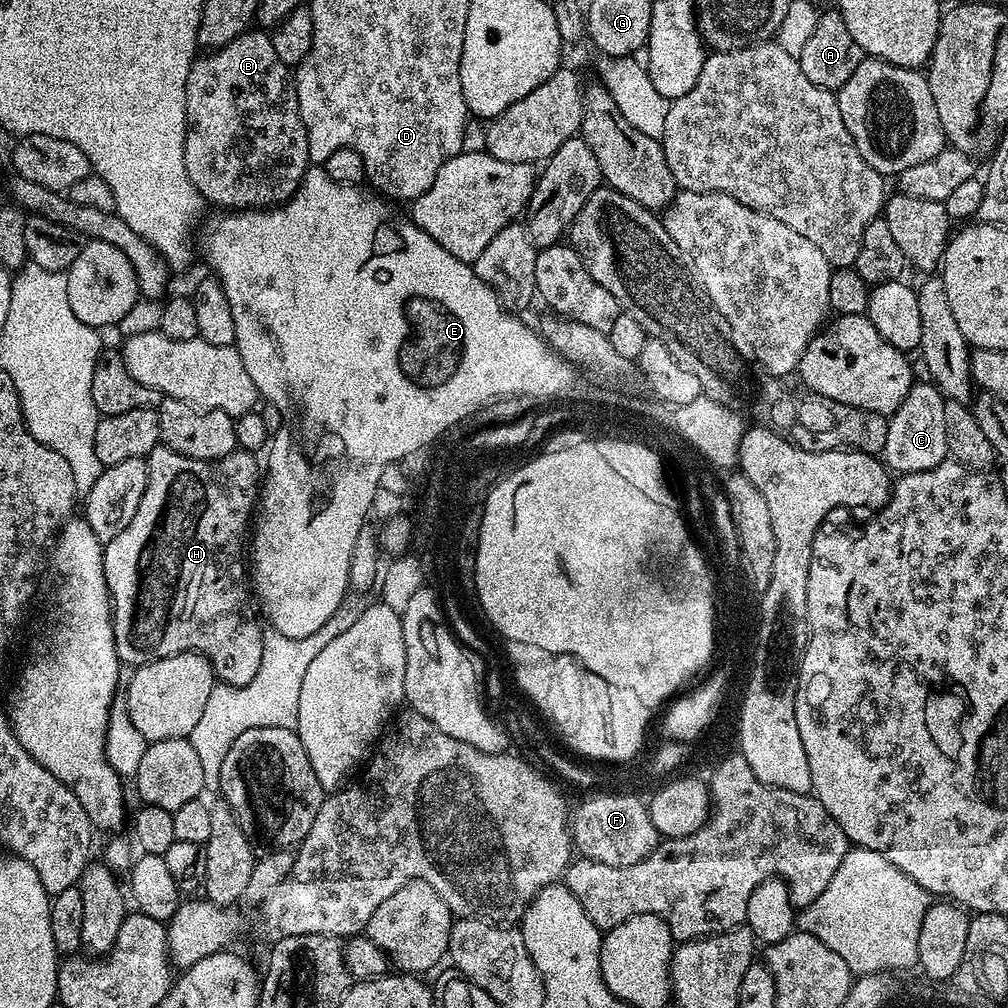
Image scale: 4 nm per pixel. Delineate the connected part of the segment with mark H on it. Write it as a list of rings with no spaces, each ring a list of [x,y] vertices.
[[[157,446],[146,459],[148,477],[142,500],[138,502],[138,510],[134,510],[134,518],[130,518],[130,526],[126,526],[126,530],[122,530],[122,534],[118,534],[113,540],[104,544],[104,578],[111,605],[112,634],[116,657],[120,659],[121,665],[139,666],[154,662],[158,658],[170,658],[174,654],[199,652],[210,662],[215,679],[219,683],[231,684],[233,688],[241,688],[254,678],[254,674],[258,674],[258,666],[262,664],[262,650],[264,649],[264,632],[262,627],[260,628],[261,621],[259,619],[256,621],[252,617],[251,610],[248,609],[250,584],[246,579],[246,533],[249,531],[250,521],[253,519],[254,509],[258,504],[258,493],[262,487],[261,461],[259,464],[253,453],[243,450],[234,451],[226,458],[217,460],[195,460],[163,446]]]

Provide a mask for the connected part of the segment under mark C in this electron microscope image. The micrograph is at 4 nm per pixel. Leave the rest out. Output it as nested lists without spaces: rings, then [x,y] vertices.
[[[931,382],[913,383],[912,388],[902,398],[902,406],[888,417],[886,446],[882,460],[893,473],[914,474],[918,470],[930,470],[943,460],[949,459],[946,446],[945,395]]]

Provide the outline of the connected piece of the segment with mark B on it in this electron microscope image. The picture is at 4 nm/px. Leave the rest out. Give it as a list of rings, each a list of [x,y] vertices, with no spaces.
[[[249,30],[238,38],[226,42],[221,48],[197,55],[192,61],[192,69],[186,78],[186,138],[184,139],[184,157],[186,158],[186,174],[196,191],[209,205],[217,204],[220,210],[247,210],[249,208],[267,208],[279,206],[289,200],[300,188],[304,175],[310,170],[308,159],[308,143],[306,142],[306,126],[302,126],[302,114],[298,110],[298,98],[293,73],[289,65],[278,58],[272,45],[271,35],[267,31],[255,32]]]

